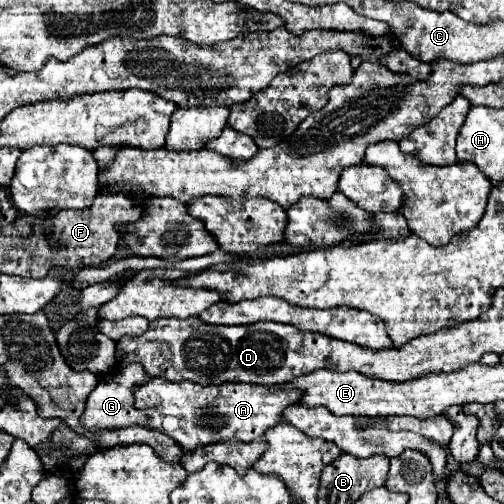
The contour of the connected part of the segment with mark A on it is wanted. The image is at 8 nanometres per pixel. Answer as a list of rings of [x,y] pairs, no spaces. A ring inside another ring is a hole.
[[[164,376],[150,378],[136,386],[134,406],[148,416],[146,428],[160,430],[174,438],[184,450],[192,452],[198,446],[208,446],[220,440],[238,438],[252,442],[260,438],[268,428],[282,422],[282,410],[300,400],[298,390],[280,390],[276,386],[252,386],[252,384],[212,384],[200,386],[192,382],[176,384]]]

